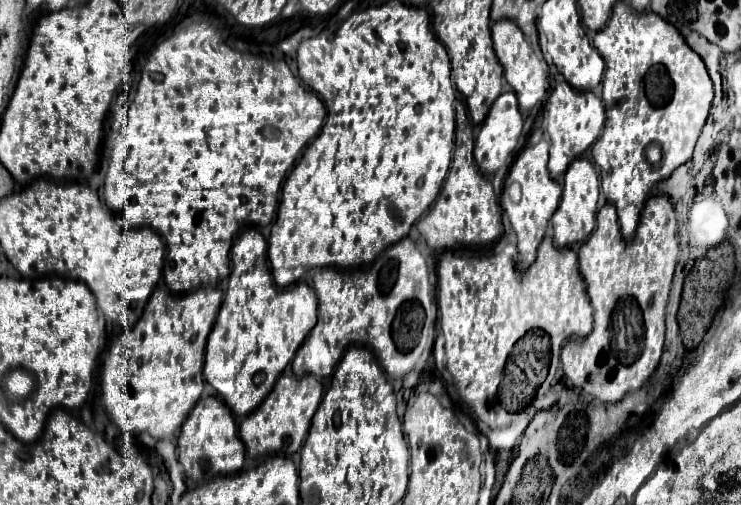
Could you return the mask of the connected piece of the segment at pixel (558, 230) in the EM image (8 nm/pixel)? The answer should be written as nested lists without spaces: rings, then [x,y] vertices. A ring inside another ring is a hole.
[[[578,158],[564,174],[564,194],[560,200],[560,208],[552,216],[552,230],[554,230],[554,242],[560,248],[570,248],[574,244],[584,242],[592,230],[596,228],[596,214],[598,214],[598,202],[600,202],[600,174],[592,166],[590,160]]]

